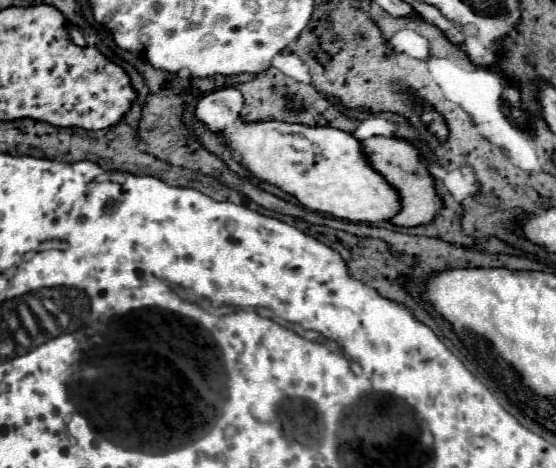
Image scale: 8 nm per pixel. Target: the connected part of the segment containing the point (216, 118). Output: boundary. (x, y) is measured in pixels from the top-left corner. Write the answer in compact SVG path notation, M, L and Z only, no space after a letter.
M223 88L205 94L197 106L195 106L195 118L209 130L221 130L225 138L229 138L229 150L237 152L241 156L241 166L249 170L255 178L261 182L267 182L293 198L299 200L301 206L329 214L341 220L349 222L379 222L389 220L399 212L399 196L397 192L385 182L381 174L377 174L369 164L365 154L361 152L359 140L355 140L351 134L337 130L337 128L319 128L319 126L305 126L305 124L289 124L289 122L277 122L277 120L265 120L265 122L241 122L237 114L241 112L241 92L235 88Z

